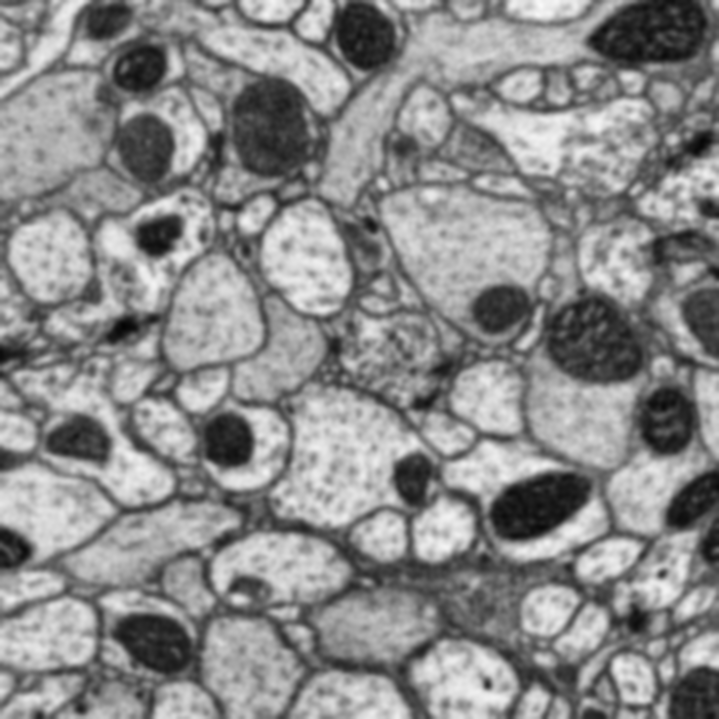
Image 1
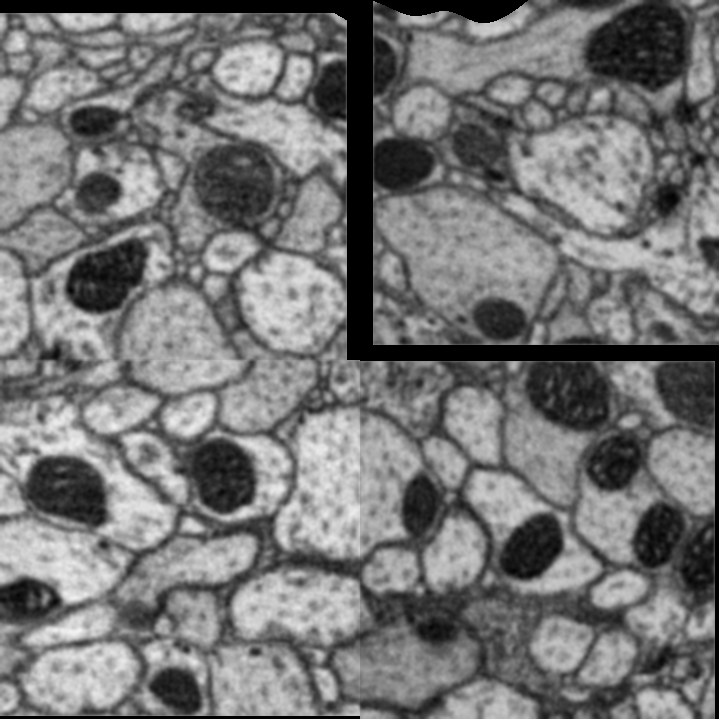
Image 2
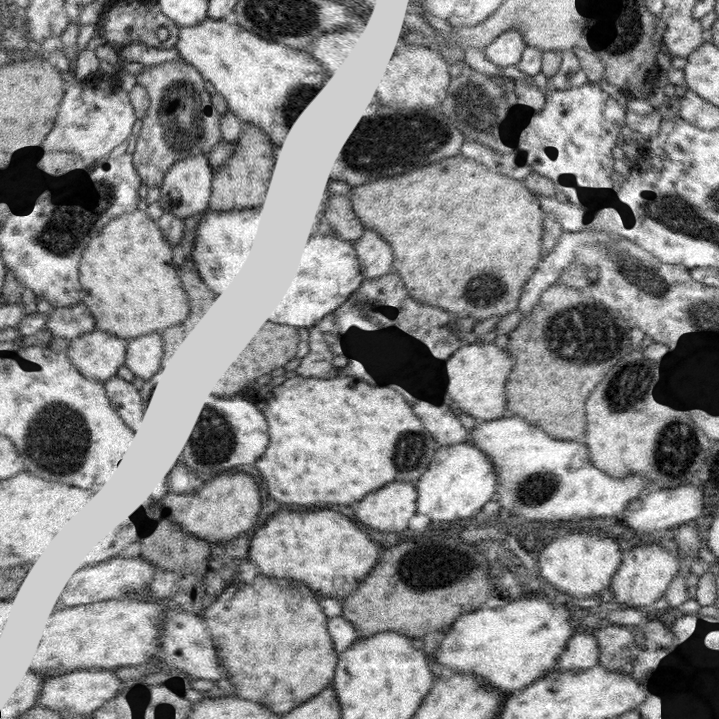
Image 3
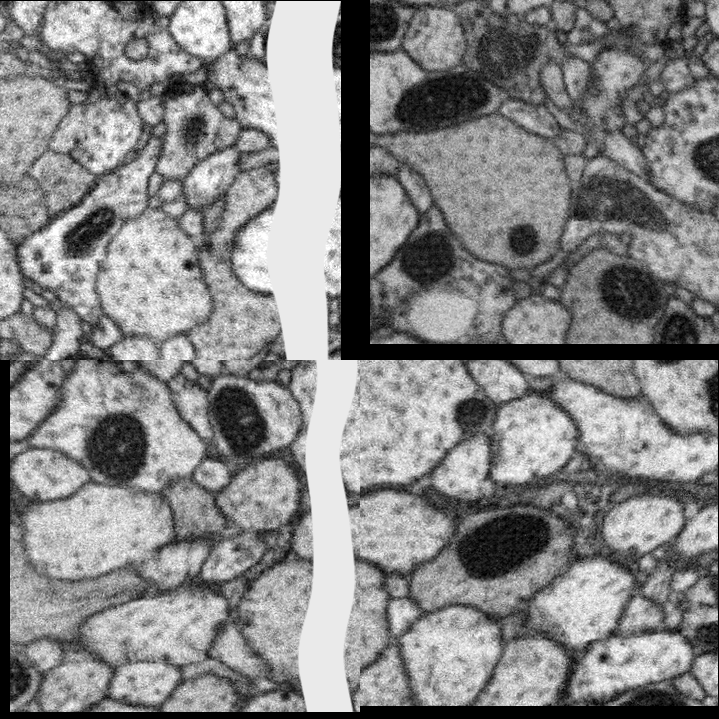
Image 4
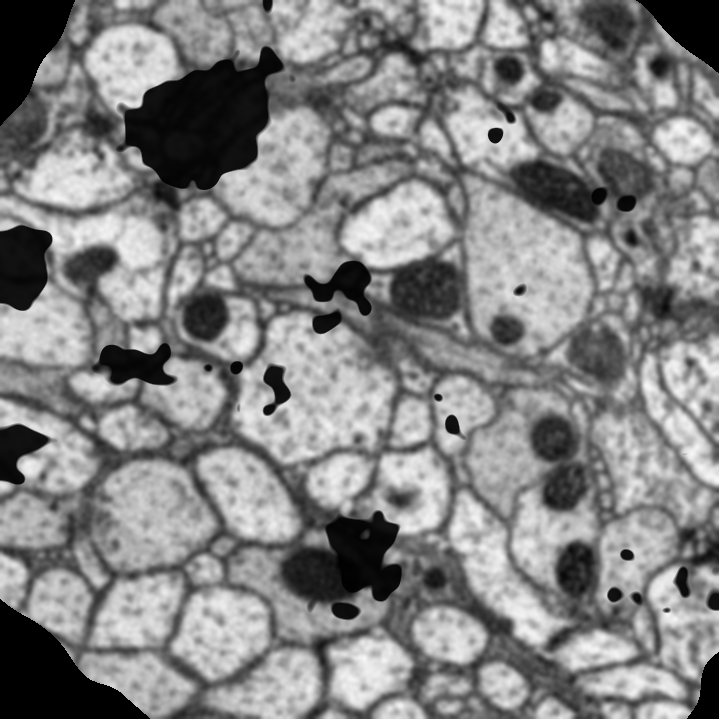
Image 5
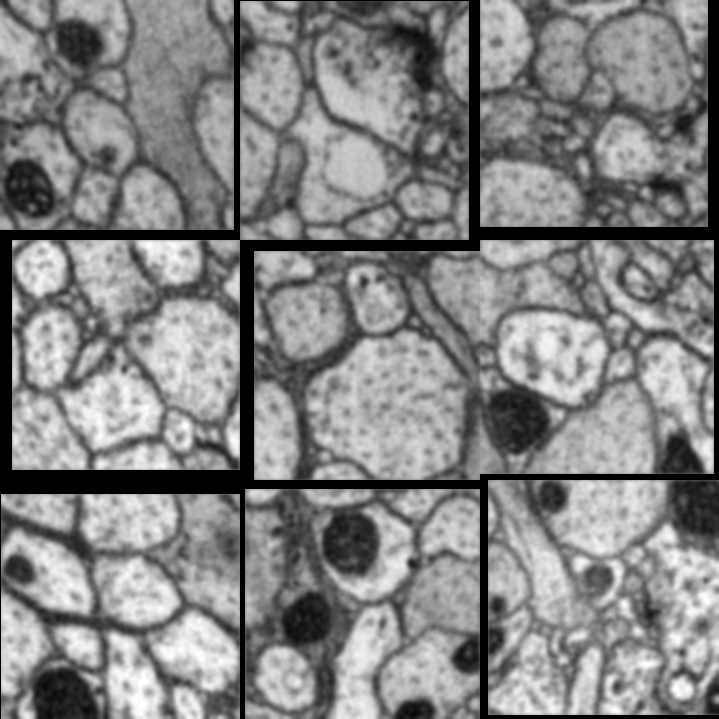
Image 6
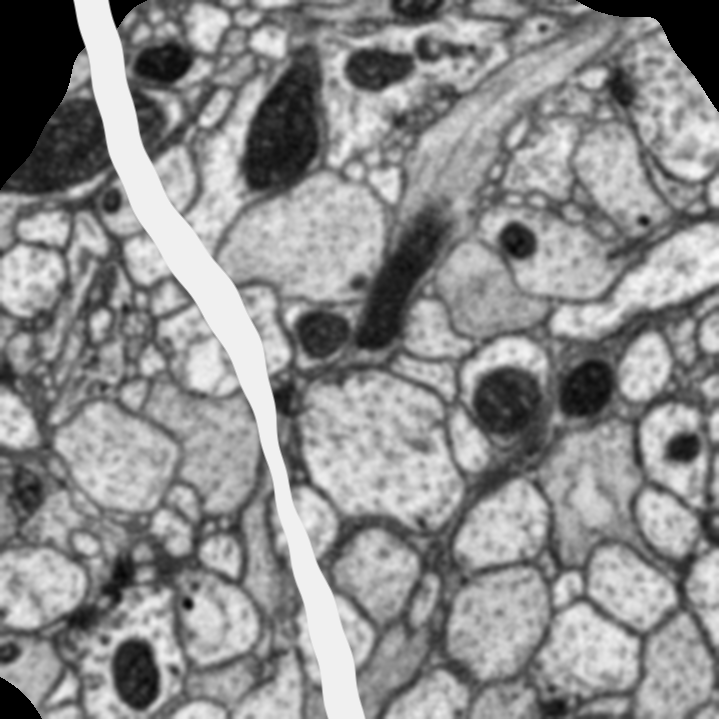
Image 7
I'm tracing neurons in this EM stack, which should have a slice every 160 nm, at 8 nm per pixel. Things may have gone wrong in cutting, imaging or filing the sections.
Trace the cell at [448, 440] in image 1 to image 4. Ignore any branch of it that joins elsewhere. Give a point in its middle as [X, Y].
[503, 381]

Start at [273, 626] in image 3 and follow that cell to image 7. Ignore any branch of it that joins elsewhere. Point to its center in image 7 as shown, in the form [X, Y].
[498, 619]

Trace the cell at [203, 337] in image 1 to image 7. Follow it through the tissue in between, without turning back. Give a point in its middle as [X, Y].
[125, 462]

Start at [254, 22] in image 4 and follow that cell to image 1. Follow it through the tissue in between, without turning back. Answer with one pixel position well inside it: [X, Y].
[315, 25]

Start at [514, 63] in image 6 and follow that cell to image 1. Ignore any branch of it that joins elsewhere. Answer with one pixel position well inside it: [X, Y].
[53, 257]

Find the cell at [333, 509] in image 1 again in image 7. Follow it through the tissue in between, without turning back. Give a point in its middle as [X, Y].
[377, 433]

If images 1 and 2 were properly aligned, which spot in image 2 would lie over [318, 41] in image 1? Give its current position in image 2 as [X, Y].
[288, 101]

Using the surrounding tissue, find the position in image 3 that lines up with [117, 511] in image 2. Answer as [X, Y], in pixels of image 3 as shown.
[92, 463]

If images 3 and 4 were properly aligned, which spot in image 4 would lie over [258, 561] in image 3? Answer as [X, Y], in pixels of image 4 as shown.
[279, 557]

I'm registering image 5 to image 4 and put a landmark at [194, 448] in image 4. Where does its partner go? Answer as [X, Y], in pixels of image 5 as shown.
[142, 311]

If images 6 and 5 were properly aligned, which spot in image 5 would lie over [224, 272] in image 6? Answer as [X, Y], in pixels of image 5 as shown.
[131, 436]

